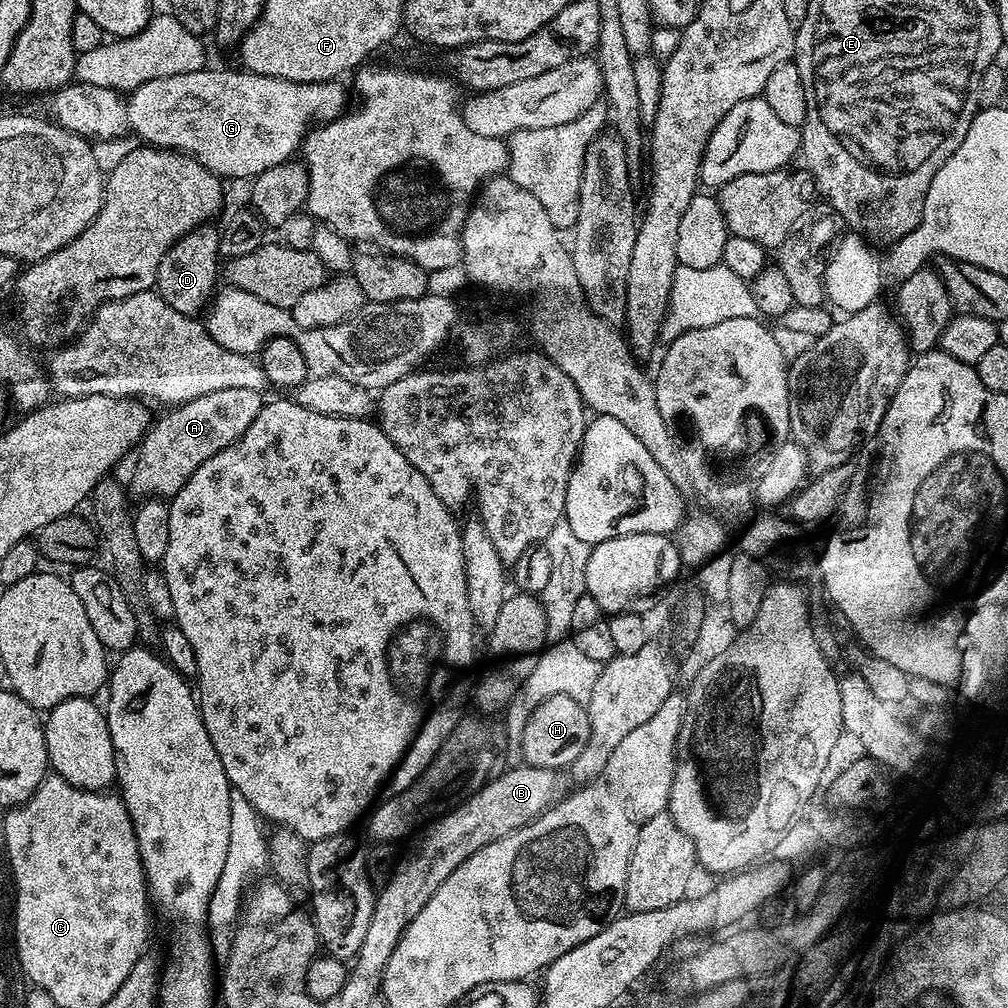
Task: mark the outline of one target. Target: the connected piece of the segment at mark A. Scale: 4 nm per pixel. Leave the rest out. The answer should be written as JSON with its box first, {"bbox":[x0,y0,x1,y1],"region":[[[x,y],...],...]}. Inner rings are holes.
{"bbox":[130,390,266,498],"region":[[[214,390],[210,394],[202,394],[198,398],[194,398],[185,404],[177,404],[168,412],[164,417],[157,419],[155,423],[149,427],[148,431],[144,434],[144,439],[138,445],[138,451],[135,453],[136,465],[132,468],[132,488],[130,484],[130,492],[133,497],[140,496],[139,498],[171,498],[178,494],[178,490],[182,490],[182,486],[186,486],[186,482],[190,478],[190,474],[194,474],[194,470],[198,470],[198,466],[202,466],[202,462],[206,462],[206,458],[214,458],[214,454],[218,454],[218,450],[226,450],[226,446],[230,446],[242,434],[246,432],[250,426],[250,422],[254,422],[254,418],[258,418],[258,414],[264,408],[266,403],[265,397],[261,393],[254,390]]]}

